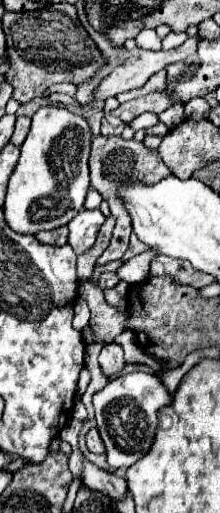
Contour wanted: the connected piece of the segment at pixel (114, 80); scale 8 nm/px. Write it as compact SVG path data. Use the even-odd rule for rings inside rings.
M199 36L187 38L185 44L181 44L175 50L159 50L159 52L149 52L143 50L135 44L134 39L129 39L125 48L129 50L129 56L107 76L101 80L101 84L93 90L93 100L107 100L109 96L117 96L119 92L127 92L133 88L139 88L147 82L151 74L157 70L163 70L171 62L183 60L185 56L193 54L197 48Z

